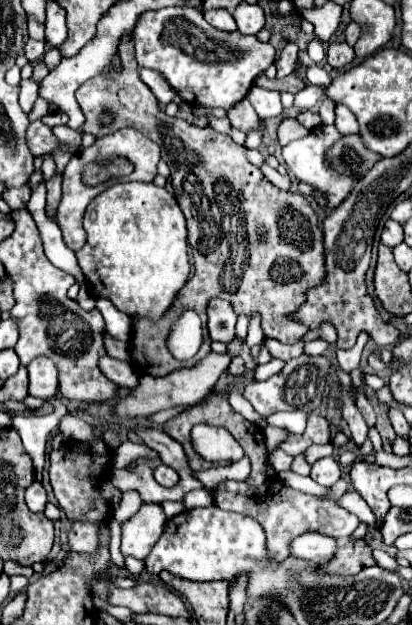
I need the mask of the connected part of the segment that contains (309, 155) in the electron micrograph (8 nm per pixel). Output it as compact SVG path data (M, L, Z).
M318 126L314 130L310 130L310 134L306 138L294 140L288 146L282 148L282 158L286 162L286 166L290 168L290 172L300 180L310 184L314 190L322 192L326 198L326 212L332 212L334 208L340 206L340 202L344 202L344 198L352 192L354 186L354 178L346 176L346 174L338 174L334 172L328 164L326 164L326 152L334 146L334 142L338 142L338 138L342 138L342 134L336 130L336 126Z

